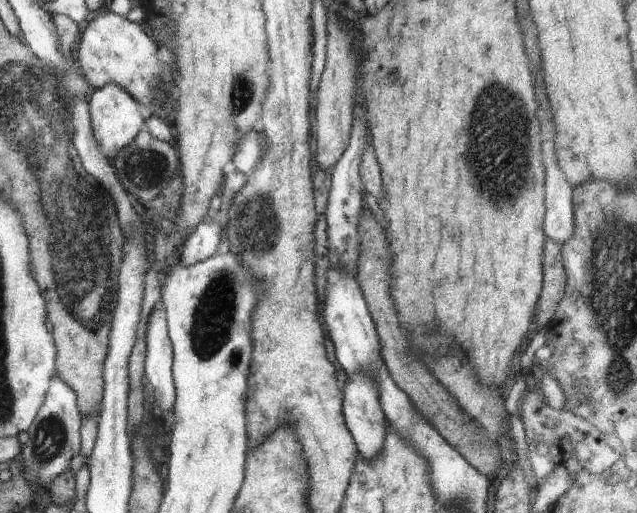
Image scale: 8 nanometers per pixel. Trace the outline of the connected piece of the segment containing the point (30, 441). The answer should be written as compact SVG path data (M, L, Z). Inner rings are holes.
M54 373L45 401L24 436L19 458L26 479L36 485L36 489L50 489L58 475L71 469L72 458L79 455L82 449L82 417L76 405L76 393Z

